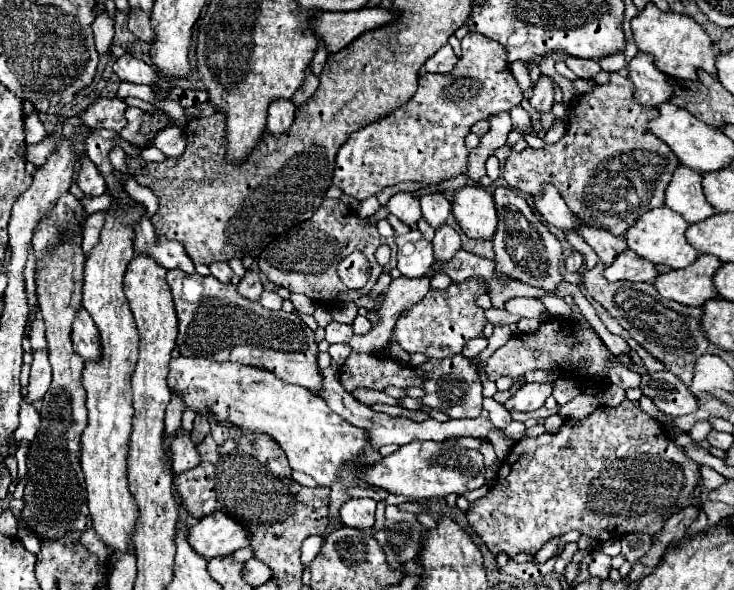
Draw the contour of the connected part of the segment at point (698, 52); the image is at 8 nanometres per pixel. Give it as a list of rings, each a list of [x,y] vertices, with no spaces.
[[[649,4],[639,16],[631,20],[631,30],[637,48],[645,54],[651,54],[655,58],[655,66],[667,76],[679,80],[697,80],[697,70],[705,70],[711,76],[717,74],[715,44],[693,18],[675,12],[661,12],[655,4]]]

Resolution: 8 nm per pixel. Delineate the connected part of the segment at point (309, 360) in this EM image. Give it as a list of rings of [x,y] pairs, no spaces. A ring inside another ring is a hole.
[[[177,268],[169,270],[167,284],[179,318],[177,348],[181,356],[259,366],[289,384],[299,384],[307,390],[321,388],[323,378],[317,366],[313,330],[309,330],[295,312],[265,310],[259,302],[245,300],[233,284],[223,284],[213,276],[199,276],[197,272],[185,274]]]

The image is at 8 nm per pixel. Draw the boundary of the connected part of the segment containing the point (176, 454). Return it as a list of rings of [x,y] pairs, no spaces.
[[[179,430],[179,434],[173,438],[173,472],[185,472],[195,468],[195,464],[199,462],[199,452],[195,448],[195,444],[191,442],[189,434]]]

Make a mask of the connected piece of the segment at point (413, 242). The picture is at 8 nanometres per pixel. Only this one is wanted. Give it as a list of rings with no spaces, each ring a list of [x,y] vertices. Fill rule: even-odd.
[[[419,230],[397,236],[397,248],[397,268],[403,276],[419,278],[431,270],[431,264],[435,260],[433,246],[421,236]]]

